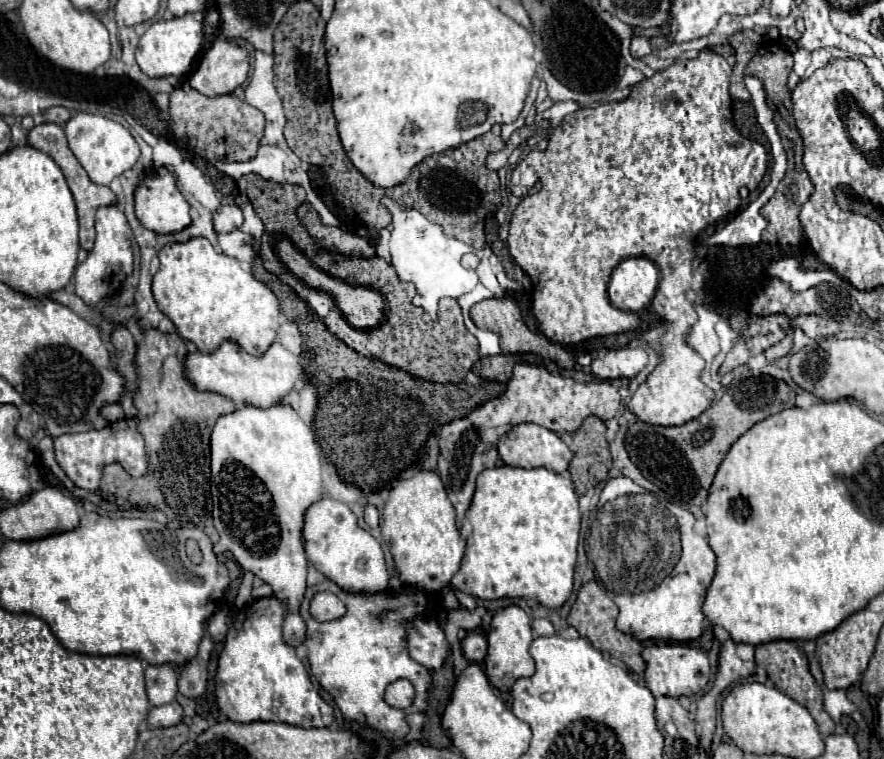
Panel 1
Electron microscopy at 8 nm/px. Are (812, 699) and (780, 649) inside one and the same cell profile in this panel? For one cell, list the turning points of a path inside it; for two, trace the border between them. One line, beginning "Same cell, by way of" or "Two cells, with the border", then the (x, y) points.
Same cell, by way of (813, 691), (791, 649)

